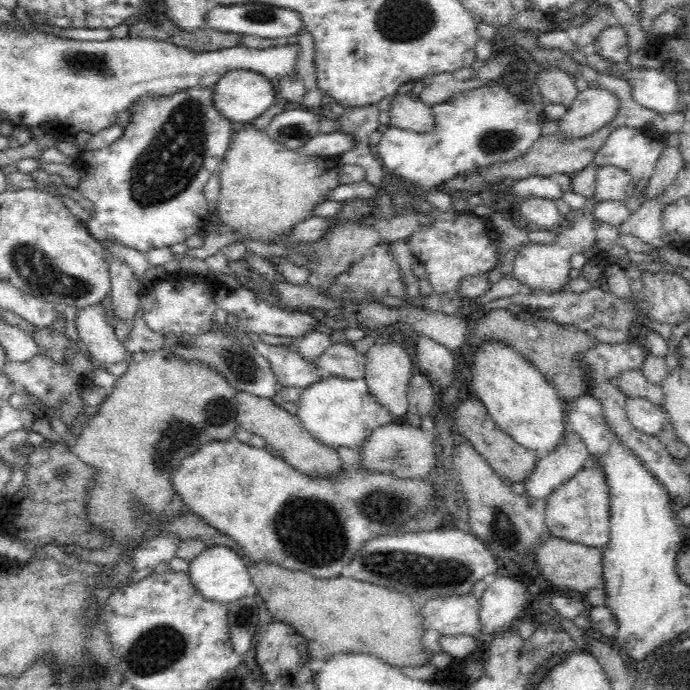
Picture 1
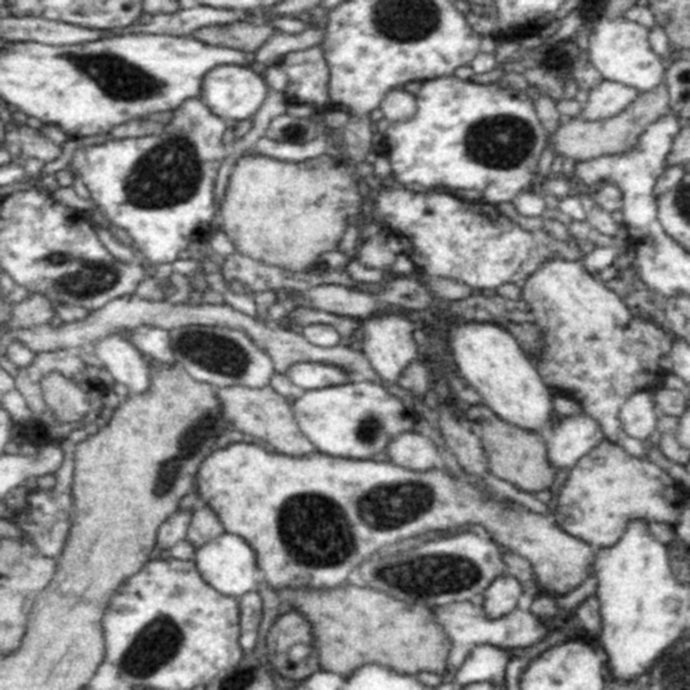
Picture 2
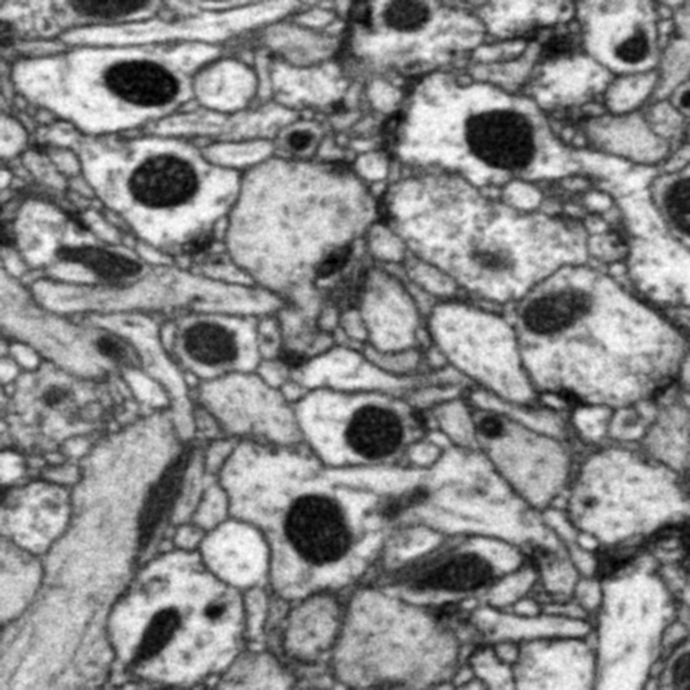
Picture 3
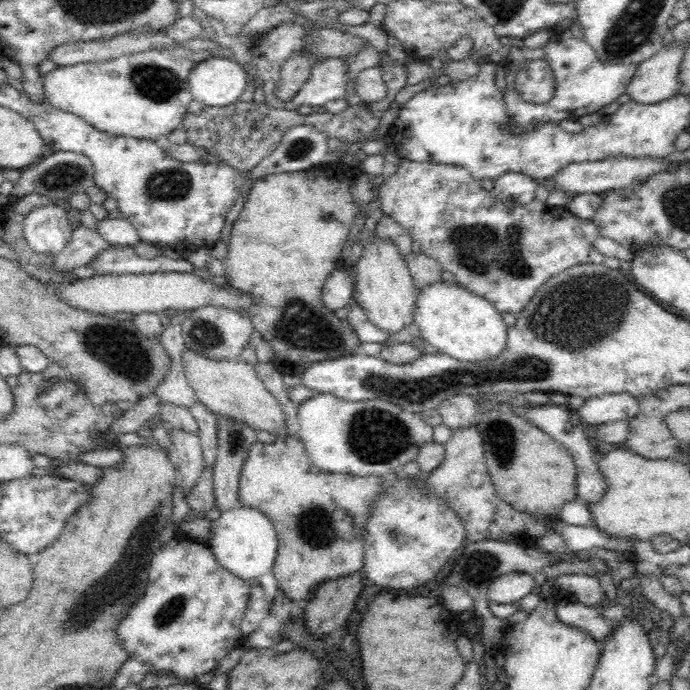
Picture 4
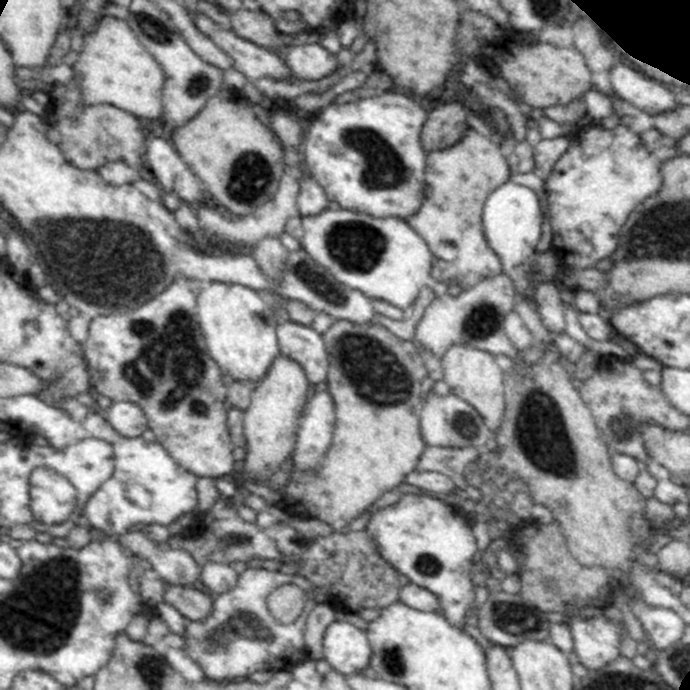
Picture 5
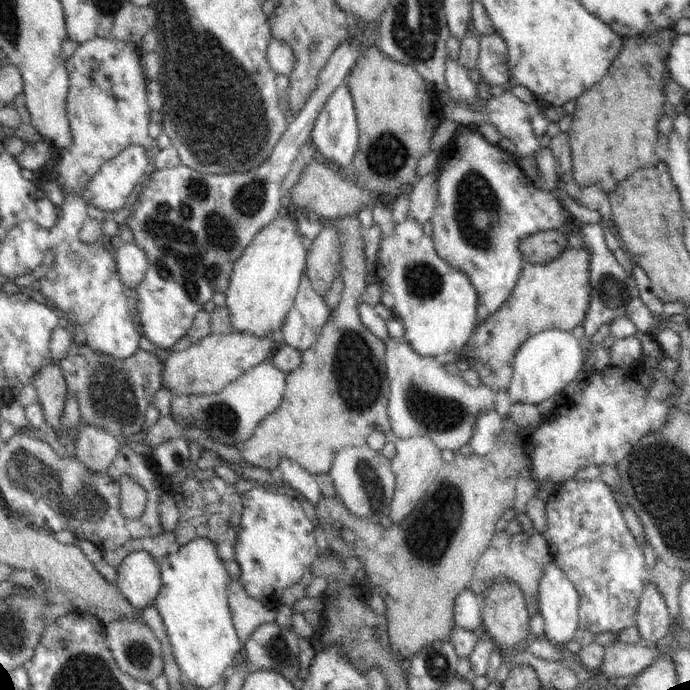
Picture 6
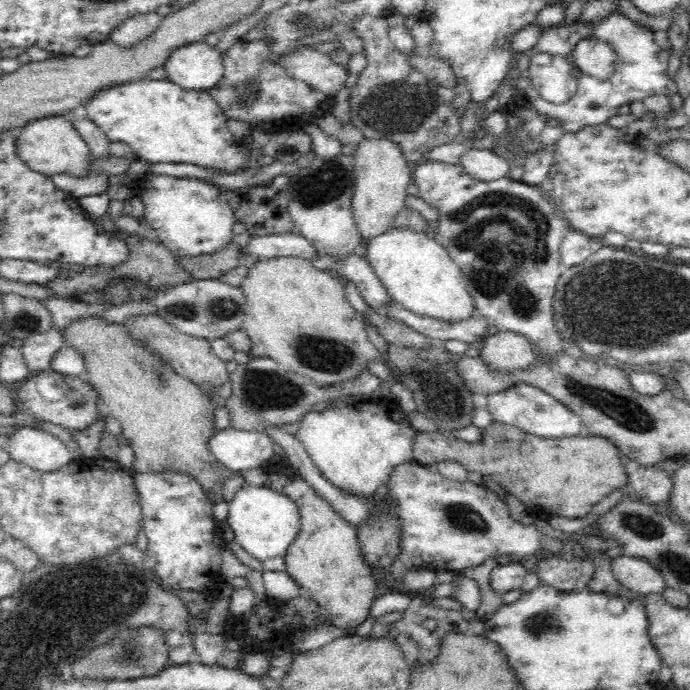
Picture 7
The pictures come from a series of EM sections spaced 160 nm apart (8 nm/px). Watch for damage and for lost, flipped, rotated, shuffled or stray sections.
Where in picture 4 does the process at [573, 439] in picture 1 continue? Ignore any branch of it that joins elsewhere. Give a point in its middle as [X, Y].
[605, 409]

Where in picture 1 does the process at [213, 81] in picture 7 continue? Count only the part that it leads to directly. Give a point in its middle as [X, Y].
[242, 96]

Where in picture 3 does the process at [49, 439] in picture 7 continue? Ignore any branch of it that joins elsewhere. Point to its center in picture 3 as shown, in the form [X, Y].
[7, 466]

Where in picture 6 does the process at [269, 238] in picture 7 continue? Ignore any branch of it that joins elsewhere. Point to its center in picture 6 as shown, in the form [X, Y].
[296, 477]

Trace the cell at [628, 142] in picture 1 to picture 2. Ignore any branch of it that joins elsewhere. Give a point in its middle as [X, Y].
[662, 265]

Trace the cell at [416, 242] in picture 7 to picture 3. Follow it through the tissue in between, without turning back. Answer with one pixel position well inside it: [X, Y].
[481, 344]

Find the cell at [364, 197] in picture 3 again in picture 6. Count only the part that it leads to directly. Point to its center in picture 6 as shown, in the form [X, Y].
[338, 395]

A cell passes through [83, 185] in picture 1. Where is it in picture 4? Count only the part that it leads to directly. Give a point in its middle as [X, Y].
[183, 206]

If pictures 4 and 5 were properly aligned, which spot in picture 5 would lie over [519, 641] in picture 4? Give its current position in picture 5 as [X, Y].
[322, 2]

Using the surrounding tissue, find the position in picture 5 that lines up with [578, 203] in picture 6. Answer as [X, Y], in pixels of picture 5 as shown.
[421, 83]

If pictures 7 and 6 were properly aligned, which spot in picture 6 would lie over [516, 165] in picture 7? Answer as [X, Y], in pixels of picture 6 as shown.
[116, 249]

